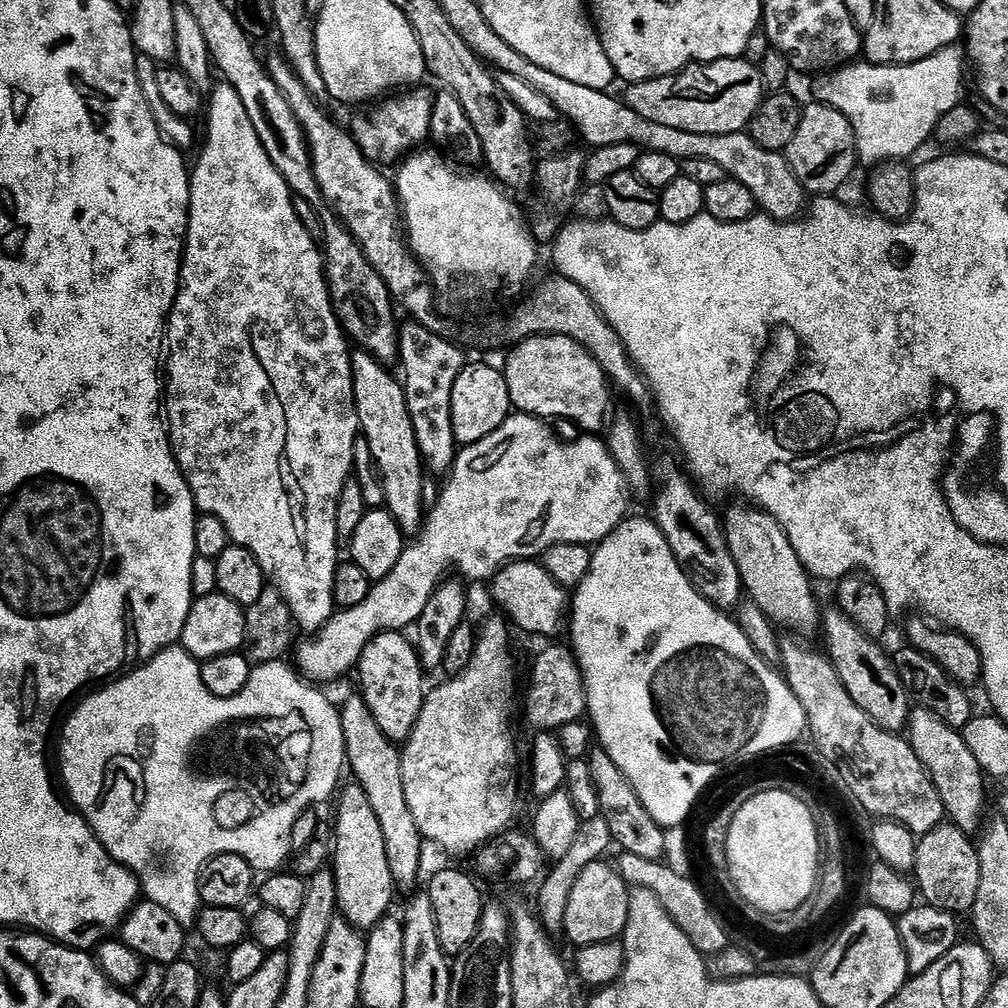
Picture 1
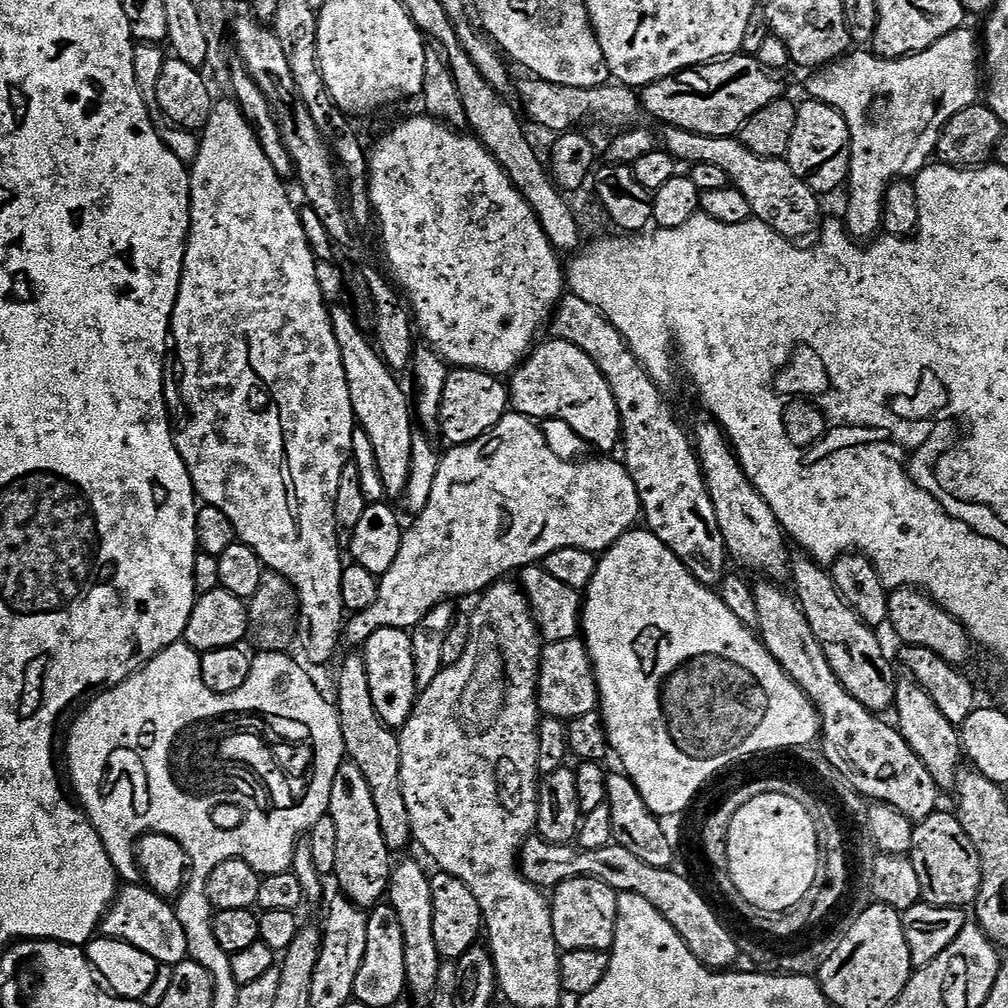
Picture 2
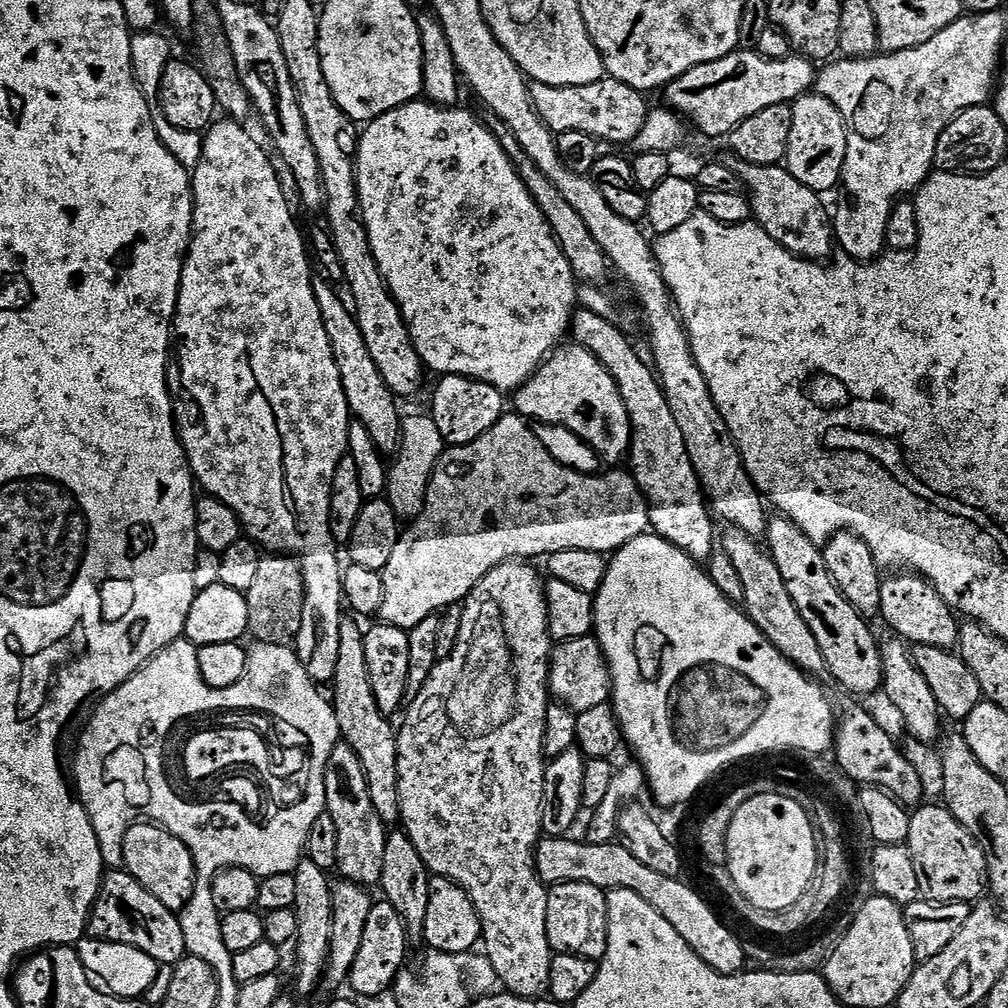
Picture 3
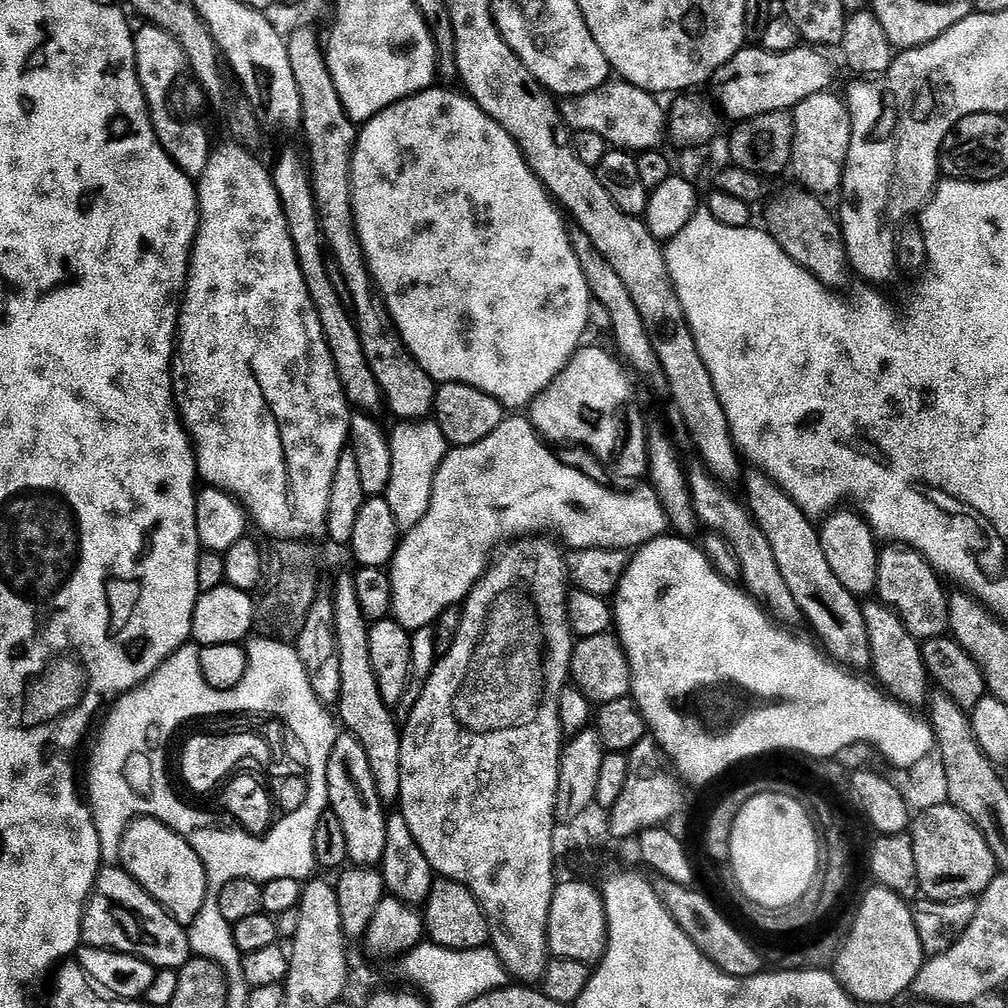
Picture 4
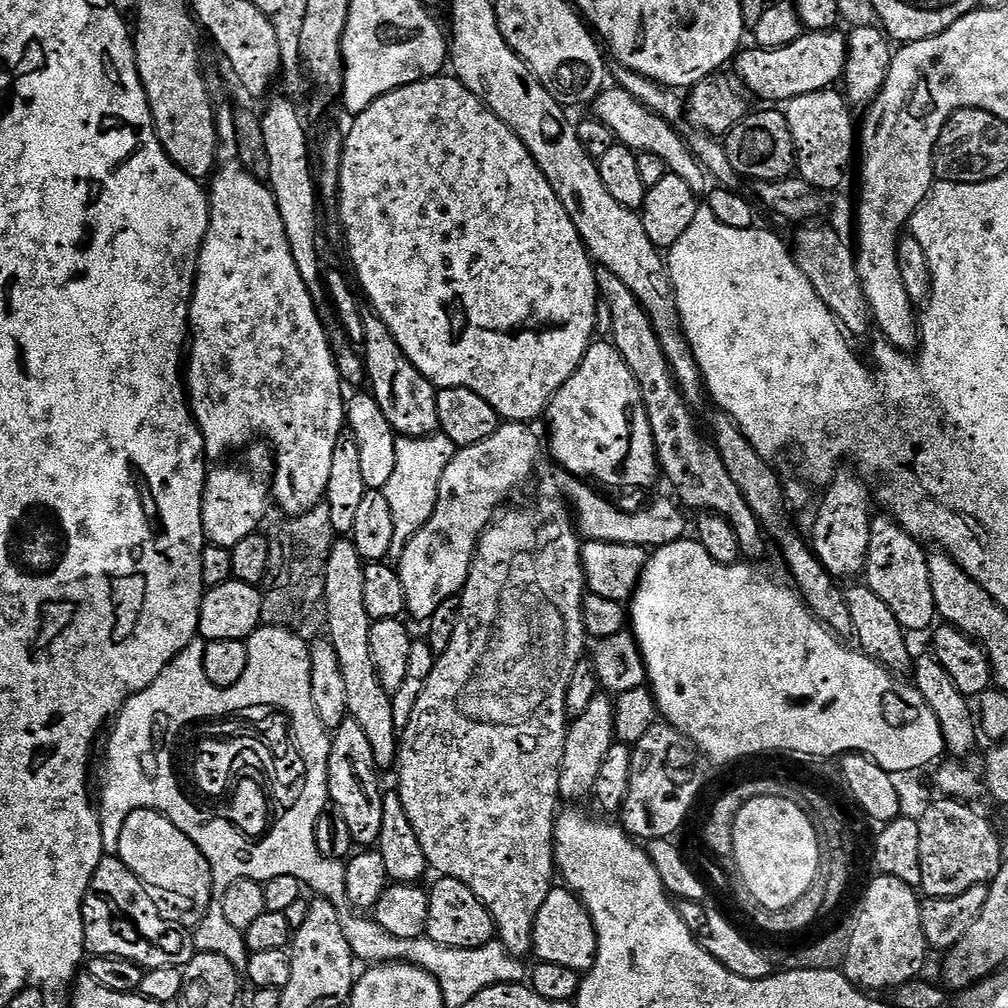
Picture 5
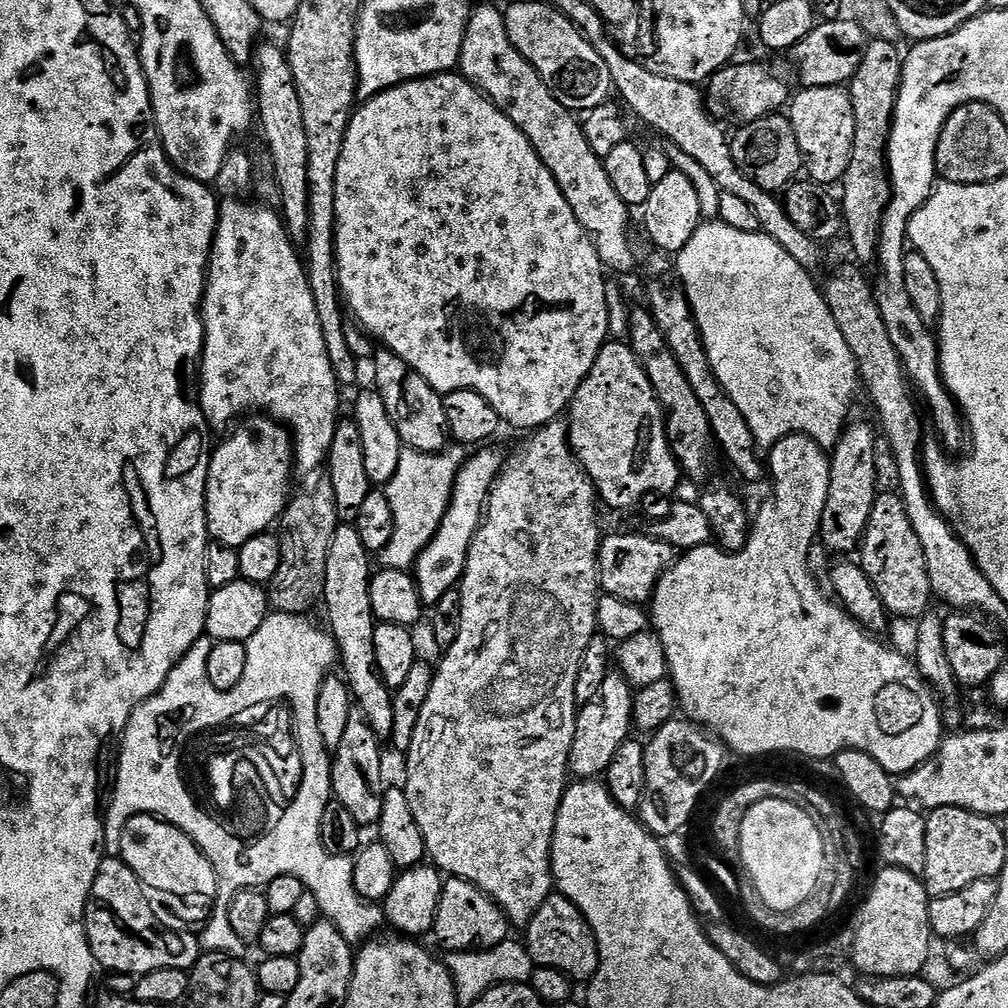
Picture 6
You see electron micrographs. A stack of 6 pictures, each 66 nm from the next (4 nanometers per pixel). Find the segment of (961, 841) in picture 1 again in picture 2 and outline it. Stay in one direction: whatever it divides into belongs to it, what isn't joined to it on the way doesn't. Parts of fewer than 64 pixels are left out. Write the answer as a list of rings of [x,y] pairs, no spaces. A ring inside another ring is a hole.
[[[937,810],[930,818],[919,821],[914,830],[910,859],[922,886],[922,901],[934,906],[963,908],[975,905],[982,882],[982,866],[970,834],[962,830],[951,811]]]

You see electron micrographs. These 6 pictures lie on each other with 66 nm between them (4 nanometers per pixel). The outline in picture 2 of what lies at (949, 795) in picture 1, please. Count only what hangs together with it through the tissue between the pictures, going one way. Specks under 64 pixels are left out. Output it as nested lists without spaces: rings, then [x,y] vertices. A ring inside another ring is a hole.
[[[911,678],[901,679],[897,683],[895,712],[895,723],[902,738],[910,746],[910,750],[914,750],[918,758],[922,758],[922,766],[930,770],[930,778],[934,778],[934,782],[942,790],[955,789],[962,771],[960,760],[965,759],[957,725],[951,724],[946,714],[942,714],[942,710],[934,706],[934,698],[930,698],[930,694],[926,694],[926,690],[922,690],[922,686]]]

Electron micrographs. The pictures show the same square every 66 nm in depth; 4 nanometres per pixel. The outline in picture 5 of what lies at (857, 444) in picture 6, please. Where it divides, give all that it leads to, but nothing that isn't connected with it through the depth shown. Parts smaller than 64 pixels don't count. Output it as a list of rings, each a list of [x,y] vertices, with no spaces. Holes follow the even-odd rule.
[[[837,471],[834,479],[823,489],[824,501],[812,524],[810,543],[822,566],[833,578],[856,576],[868,566],[870,534],[874,523],[872,508],[868,505],[868,488],[852,472]]]

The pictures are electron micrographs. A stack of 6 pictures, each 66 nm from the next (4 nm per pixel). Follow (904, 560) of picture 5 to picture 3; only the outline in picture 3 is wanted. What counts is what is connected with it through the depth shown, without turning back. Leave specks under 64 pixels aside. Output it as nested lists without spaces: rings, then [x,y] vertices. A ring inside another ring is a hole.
[[[892,574],[887,577],[882,586],[882,606],[880,607],[880,616],[890,627],[893,628],[895,635],[899,639],[907,642],[909,645],[921,644],[922,646],[938,646],[949,650],[955,649],[960,643],[960,625],[957,613],[942,598],[942,594],[938,594],[938,590],[934,590],[934,586],[929,580],[925,580],[923,576],[915,574]]]

